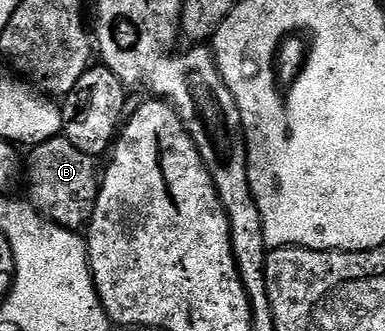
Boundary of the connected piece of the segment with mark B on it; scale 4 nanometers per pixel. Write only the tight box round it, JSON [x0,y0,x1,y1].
[25,136,101,231]

